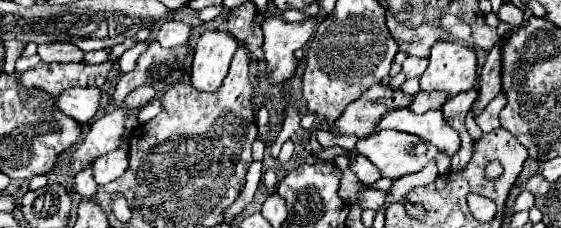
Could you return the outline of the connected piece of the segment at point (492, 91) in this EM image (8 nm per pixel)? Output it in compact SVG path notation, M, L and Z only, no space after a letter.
M511 27L505 35L501 35L501 39L497 41L497 45L489 51L487 59L485 59L485 65L481 69L481 77L479 77L479 95L477 95L477 101L473 103L473 111L475 115L483 111L483 107L499 95L501 91L501 47L503 47L503 41L507 37L511 37L519 27Z

